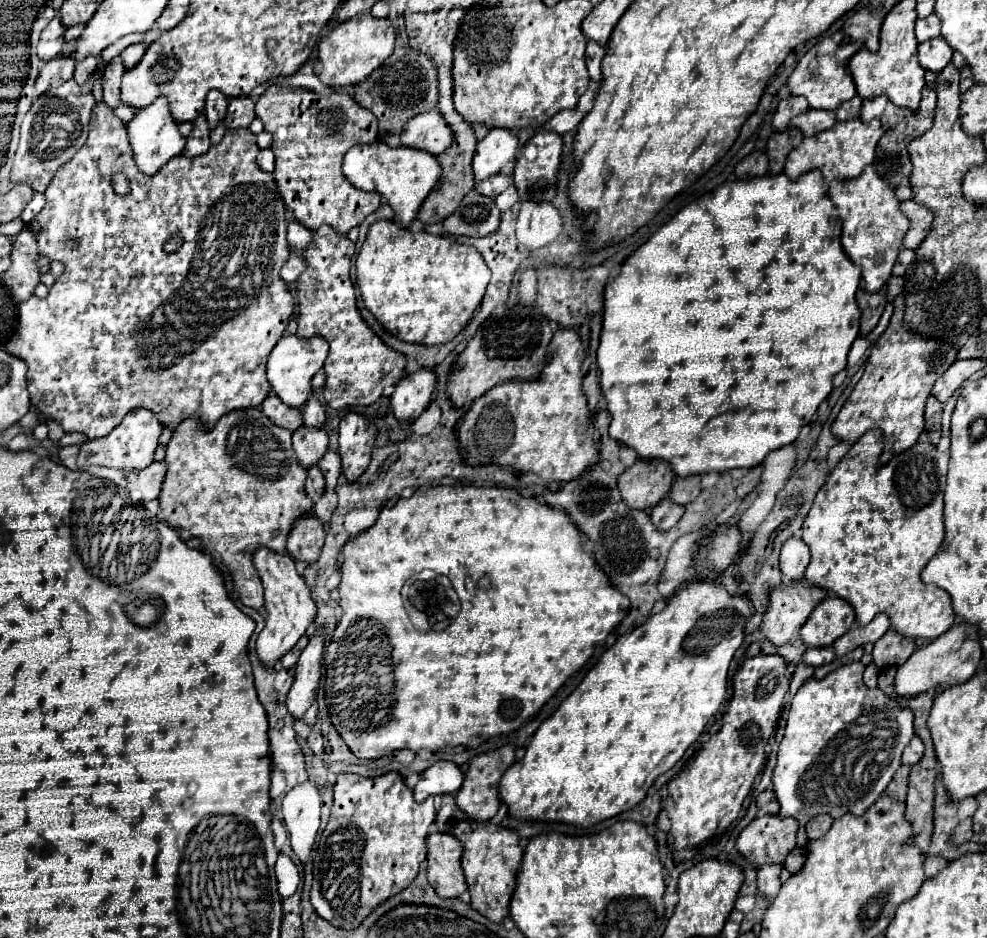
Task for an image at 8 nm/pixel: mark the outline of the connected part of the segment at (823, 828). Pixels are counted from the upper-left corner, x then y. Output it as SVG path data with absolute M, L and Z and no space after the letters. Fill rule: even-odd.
M819 816L819 818L813 818L813 820L805 826L805 828L807 828L809 840L817 840L817 838L825 836L827 830L831 828L831 824L833 824L831 816Z

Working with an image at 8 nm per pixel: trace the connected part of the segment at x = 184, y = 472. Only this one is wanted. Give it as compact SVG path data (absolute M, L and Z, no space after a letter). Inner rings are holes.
M243 408L225 414L213 428L203 426L199 416L185 418L179 428L175 428L167 444L167 474L159 494L159 516L173 528L185 528L191 536L199 536L203 550L209 554L219 554L223 564L229 568L235 592L245 606L263 608L263 586L253 568L251 554L259 546L267 546L275 552L285 552L287 534L295 518L303 512L313 510L313 502L305 492L307 470L299 466L293 448L291 432L279 430L259 408Z

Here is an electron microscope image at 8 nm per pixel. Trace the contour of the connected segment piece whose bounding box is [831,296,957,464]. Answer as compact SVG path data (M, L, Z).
M897 296L895 312L887 330L873 346L861 380L831 426L831 434L847 444L855 444L867 430L881 430L885 444L883 456L879 458L881 464L889 462L893 456L905 452L917 442L919 434L923 432L923 410L933 384L957 360L957 350L953 346L943 346L941 342L907 334L907 330L903 330L903 310L903 296Z

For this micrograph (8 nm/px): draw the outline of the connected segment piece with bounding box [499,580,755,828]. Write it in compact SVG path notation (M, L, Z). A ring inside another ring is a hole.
M693 580L687 582L685 588L677 590L669 600L667 606L653 614L645 624L637 626L635 630L619 636L615 640L615 644L611 648L607 648L603 652L603 656L597 660L597 664L585 674L583 682L563 700L563 704L547 718L543 720L543 724L537 728L535 736L531 738L529 746L525 748L525 756L523 760L511 764L503 778L501 778L501 800L507 804L509 814L513 814L519 820L547 820L547 822L567 822L567 824L575 824L575 826L591 826L595 822L607 820L611 816L617 816L633 806L637 806L649 786L655 782L655 778L667 770L671 770L675 766L675 762L685 754L685 750L699 738L699 734L703 732L707 720L719 710L719 706L725 702L727 696L727 670L729 670L729 662L733 658L733 652L743 644L745 640L745 624L747 620L755 614L753 602L743 594L729 594L727 588L721 582L715 580Z

